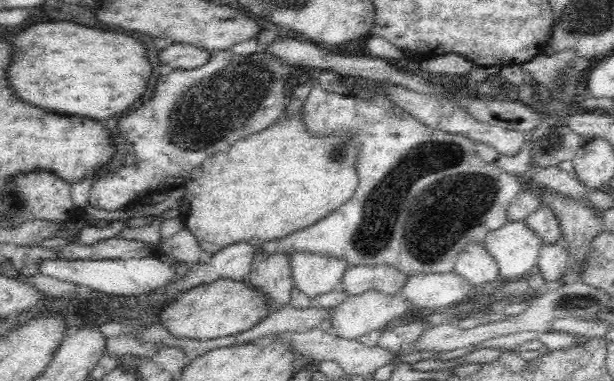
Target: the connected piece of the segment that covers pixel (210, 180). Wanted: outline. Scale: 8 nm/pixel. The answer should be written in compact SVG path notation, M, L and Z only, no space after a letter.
M301 114L283 116L279 121L262 129L260 132L238 139L229 150L210 155L201 165L201 178L194 178L183 185L185 190L179 202L180 218L183 220L185 227L195 235L201 250L208 253L209 257L215 252L221 251L223 248L235 243L266 242L287 237L291 233L318 223L319 219L327 217L331 211L337 211L343 203L351 199L357 185L359 185L359 177L357 177L357 171L355 171L355 167L357 167L357 155L359 155L359 144L353 138L351 132L337 130L328 134L318 134L305 128L305 122L303 122Z

